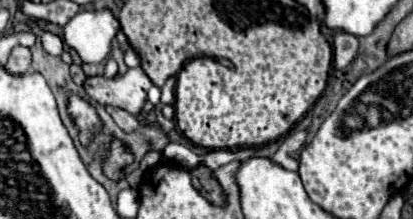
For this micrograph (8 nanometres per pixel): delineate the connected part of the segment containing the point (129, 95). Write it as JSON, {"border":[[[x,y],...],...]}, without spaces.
{"border":[[[141,67],[127,69],[125,75],[115,79],[89,77],[83,87],[91,99],[99,105],[111,105],[129,111],[131,115],[141,113],[147,103],[147,91],[151,88],[151,79]]]}

